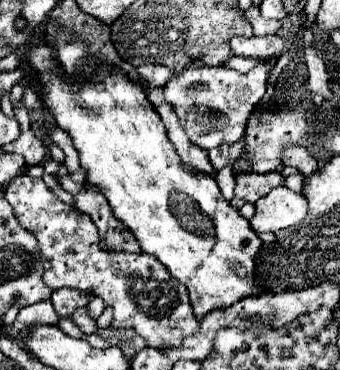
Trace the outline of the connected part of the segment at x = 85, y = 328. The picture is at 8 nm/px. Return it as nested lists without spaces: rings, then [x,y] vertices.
[[[78,308],[78,310],[72,314],[72,320],[80,326],[80,330],[82,330],[84,334],[96,334],[96,332],[98,332],[96,320],[88,314],[88,308]]]

